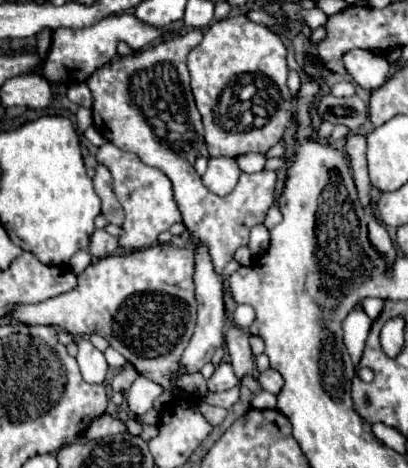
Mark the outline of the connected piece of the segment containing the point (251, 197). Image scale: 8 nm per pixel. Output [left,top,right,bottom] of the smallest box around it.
[85,29,275,275]

